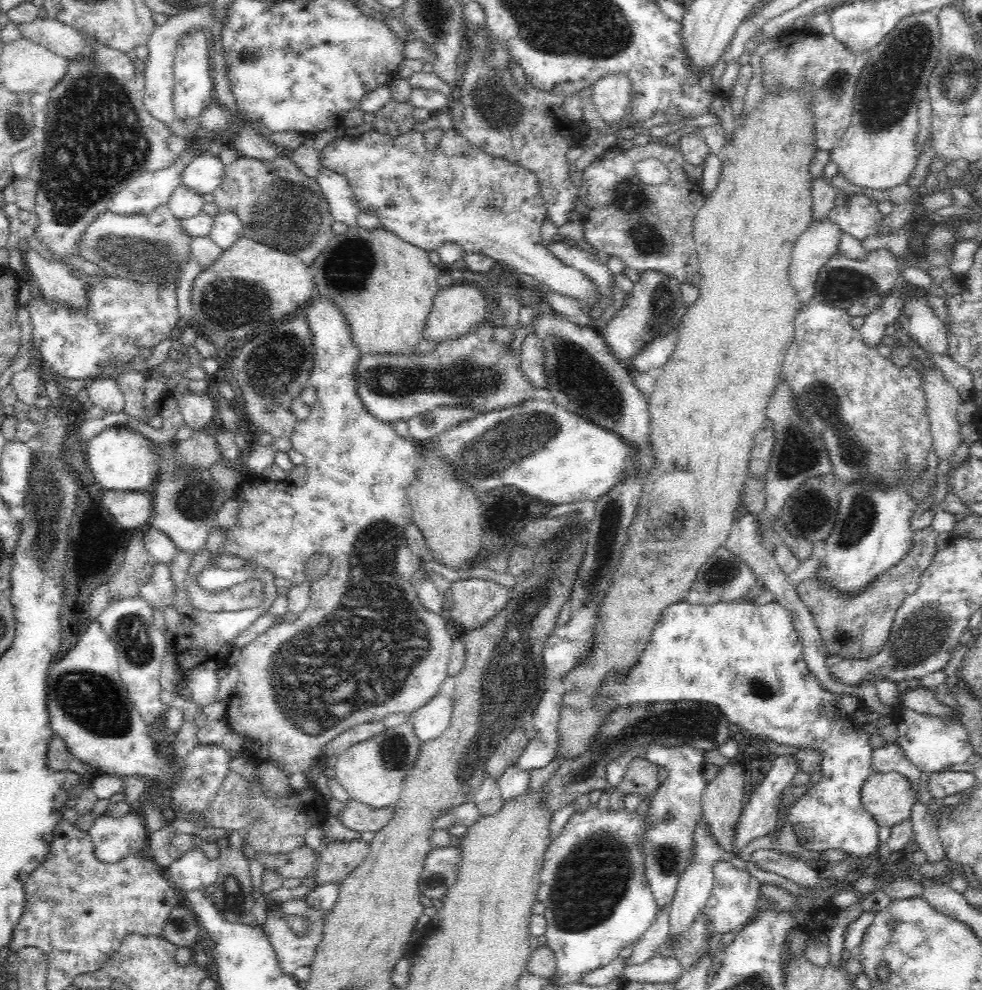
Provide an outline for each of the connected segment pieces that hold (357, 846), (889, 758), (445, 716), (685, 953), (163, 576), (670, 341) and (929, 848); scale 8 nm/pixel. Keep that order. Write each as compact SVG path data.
M361 839L337 841L326 845L317 854L314 874L310 880L314 886L328 883L340 884L368 856L369 845Z
M898 743L885 744L876 750L872 750L871 767L873 772L897 772L902 774L910 779L914 792L919 791L918 782L922 772L906 758Z
M446 688L412 713L413 731L422 744L442 736L450 726L452 700L450 690Z
M706 912L687 928L677 939L667 939L657 948L657 954L674 957L680 961L682 970L695 965L708 950L710 936L707 936Z
M156 564L153 576L148 580L148 584L139 593L142 599L149 602L160 619L165 608L174 608L176 599L176 587L172 583L172 574L168 565Z
M673 328L671 332L654 337L632 361L632 368L638 372L646 372L650 369L660 370L663 364L666 364L676 348L677 329Z
M920 797L914 802L913 811L910 812L910 822L913 826L915 841L918 842L920 850L927 856L926 864L941 861L945 852L938 835L938 824L934 822L933 816L928 813L926 807L920 801Z

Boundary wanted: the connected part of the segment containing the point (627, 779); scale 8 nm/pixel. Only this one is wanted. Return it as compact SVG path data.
M638 757L630 762L616 789L624 796L634 794L643 800L646 796L654 794L658 786L660 782L657 779L657 765Z

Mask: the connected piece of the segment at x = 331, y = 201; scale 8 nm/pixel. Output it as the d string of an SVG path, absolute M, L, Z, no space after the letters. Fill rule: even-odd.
M320 166L315 179L327 200L333 220L346 224L348 228L356 227L360 210L346 178L329 168Z

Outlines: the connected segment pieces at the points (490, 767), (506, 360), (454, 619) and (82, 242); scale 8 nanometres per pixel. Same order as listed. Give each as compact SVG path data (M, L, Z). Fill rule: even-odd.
M523 727L513 730L500 741L489 759L486 760L485 775L496 779L497 782L506 768L516 765L519 756L524 752L528 743L528 737L526 737Z
M489 320L478 328L453 339L452 344L440 342L428 353L412 356L383 356L369 354L361 356L356 362L356 388L366 410L377 418L388 423L418 416L422 412L430 412L432 408L442 406L465 406L475 408L479 412L494 412L514 406L520 406L542 393L536 391L522 371L520 371L520 354L513 352L508 345L498 345L494 339L494 324Z
M470 578L452 583L450 596L453 604L447 612L448 620L452 625L457 624L467 631L482 628L486 622L494 619L498 612L506 609L510 600L509 590L492 580L480 580L480 578Z
M167 205L158 206L153 212L146 215L120 216L117 213L104 212L86 227L77 244L77 255L100 266L109 277L136 279L140 283L152 279L158 279L162 283L174 281L176 277L182 276L181 268L184 268L191 254L189 247L191 236L186 234L181 224L182 222L170 213Z

